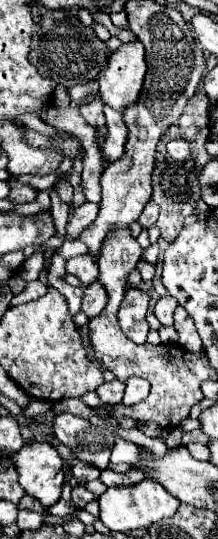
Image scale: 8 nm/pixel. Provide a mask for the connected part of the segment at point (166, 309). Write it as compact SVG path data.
M167 295L167 297L161 297L153 309L153 313L157 315L157 319L161 321L161 325L173 325L173 313L175 313L175 307L179 303L175 303L175 297Z

